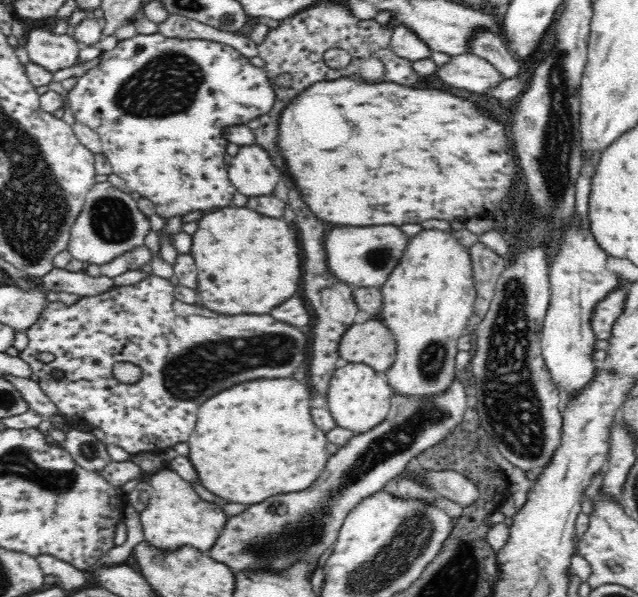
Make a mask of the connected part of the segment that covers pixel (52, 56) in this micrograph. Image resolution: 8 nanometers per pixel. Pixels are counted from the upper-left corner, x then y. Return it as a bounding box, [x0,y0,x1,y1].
[24,24,80,73]

